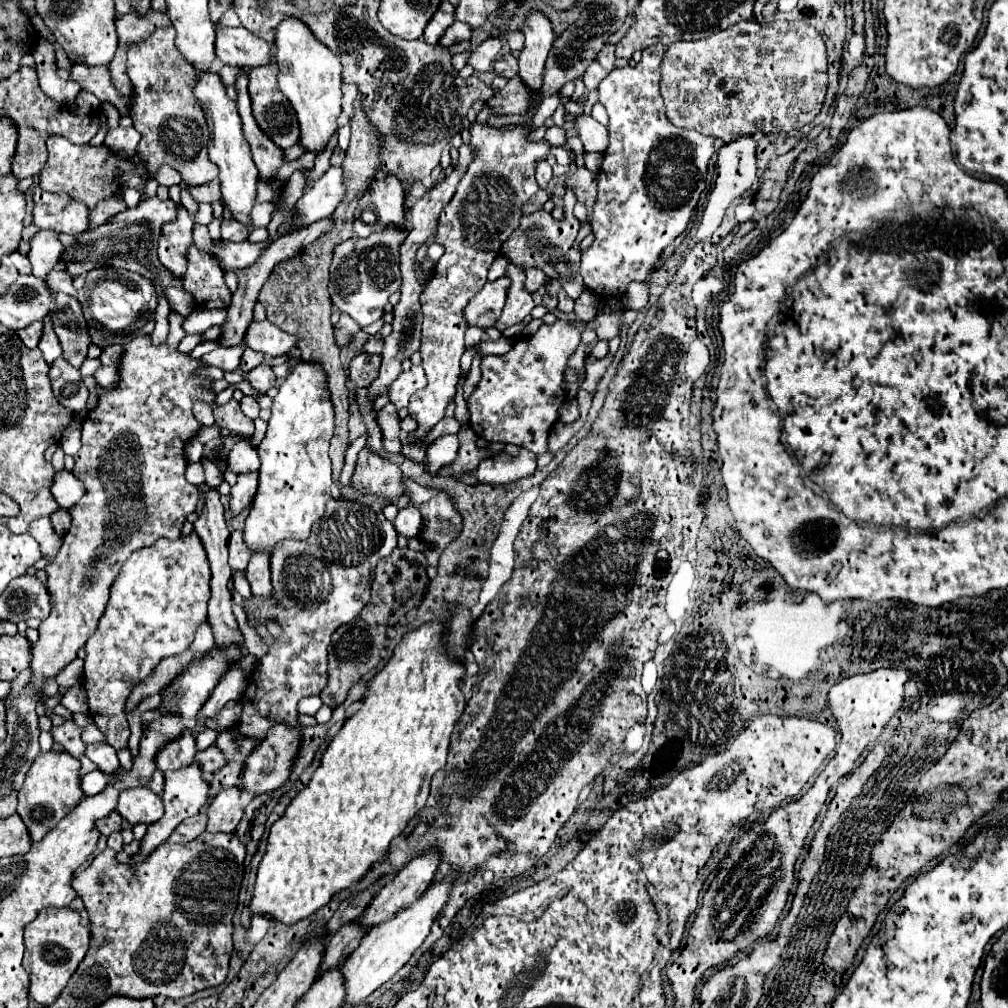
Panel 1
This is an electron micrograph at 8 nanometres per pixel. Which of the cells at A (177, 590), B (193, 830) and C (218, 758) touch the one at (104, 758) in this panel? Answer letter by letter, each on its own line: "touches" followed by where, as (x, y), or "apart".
A: touches (111, 745)
B: apart
C: apart

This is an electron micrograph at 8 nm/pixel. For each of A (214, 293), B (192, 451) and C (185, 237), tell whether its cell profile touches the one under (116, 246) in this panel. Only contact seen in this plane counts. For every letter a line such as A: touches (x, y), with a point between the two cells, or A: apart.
A: touches (188, 292)
B: apart
C: touches (159, 236)

